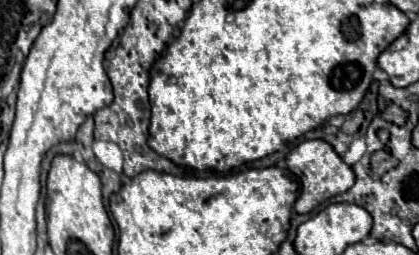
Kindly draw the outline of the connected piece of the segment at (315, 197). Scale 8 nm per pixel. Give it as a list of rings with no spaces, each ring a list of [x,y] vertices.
[[[306,140],[306,142],[298,144],[288,154],[286,166],[288,166],[288,170],[292,174],[296,174],[300,178],[300,184],[302,184],[300,198],[294,204],[294,210],[298,214],[304,214],[304,212],[314,210],[324,200],[350,190],[352,184],[354,184],[354,172],[352,172],[352,168],[336,154],[336,150],[332,148],[332,144],[328,144],[326,140]]]

